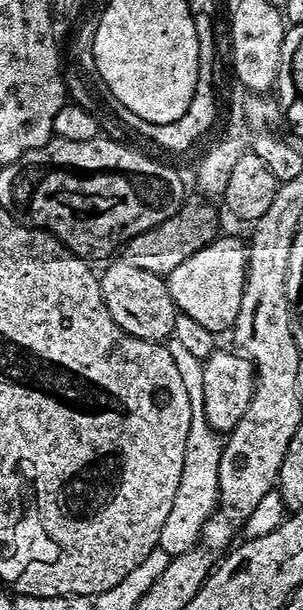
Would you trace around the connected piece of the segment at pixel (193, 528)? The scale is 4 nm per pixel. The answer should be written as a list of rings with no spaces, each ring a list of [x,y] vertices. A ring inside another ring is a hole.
[[[172,339],[167,342],[174,364],[182,375],[182,384],[186,386],[186,395],[190,395],[190,432],[186,435],[186,459],[182,459],[182,479],[178,479],[178,491],[174,494],[174,507],[170,507],[170,516],[162,527],[158,548],[166,551],[169,558],[189,553],[197,548],[200,532],[206,519],[216,510],[220,499],[218,491],[218,467],[220,466],[221,434],[206,423],[206,411],[202,403],[202,371],[204,361],[196,358],[196,353],[184,341]]]

